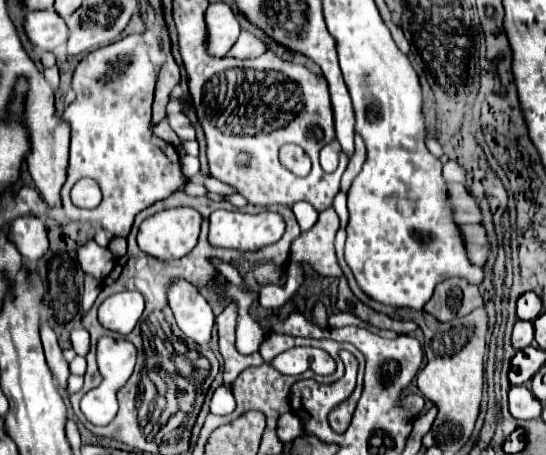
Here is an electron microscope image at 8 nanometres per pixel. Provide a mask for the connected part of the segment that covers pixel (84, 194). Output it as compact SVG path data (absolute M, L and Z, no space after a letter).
M81 179L75 183L75 187L71 191L71 201L77 207L93 209L101 203L101 189L93 179Z

